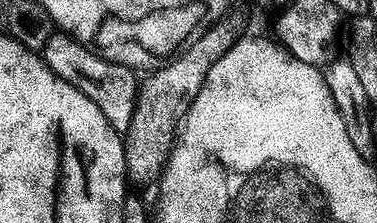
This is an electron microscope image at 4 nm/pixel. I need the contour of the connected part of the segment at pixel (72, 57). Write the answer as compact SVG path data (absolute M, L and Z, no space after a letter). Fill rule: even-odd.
M56 31L50 36L48 43L40 51L40 56L49 69L60 75L60 79L64 79L64 83L72 83L76 91L84 91L84 95L88 95L88 99L92 99L92 103L100 107L104 119L108 119L108 123L116 132L126 134L132 123L140 84L135 70L108 60L89 44L61 31Z

